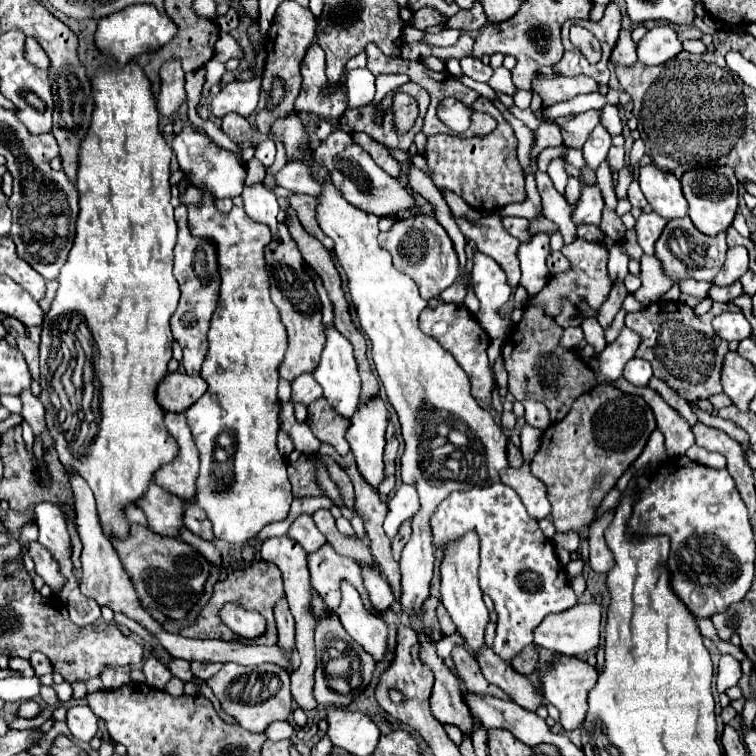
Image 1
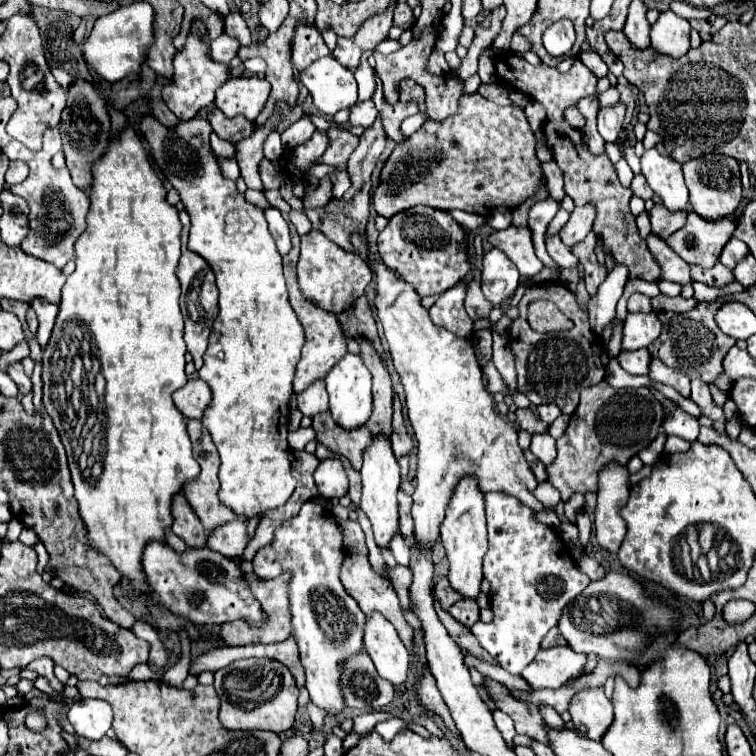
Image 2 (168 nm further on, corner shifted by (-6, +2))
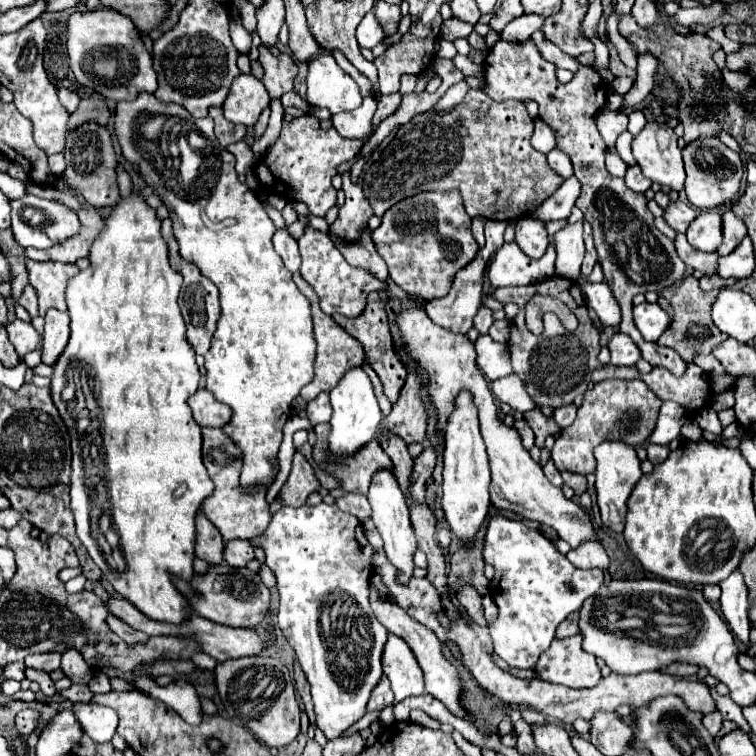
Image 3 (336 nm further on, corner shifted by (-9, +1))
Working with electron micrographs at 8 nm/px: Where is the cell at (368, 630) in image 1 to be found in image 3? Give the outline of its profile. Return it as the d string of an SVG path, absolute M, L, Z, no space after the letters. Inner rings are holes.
M392 633L388 635L388 643L382 655L382 665L384 665L384 675L392 683L396 701L426 693L422 669L418 667L418 661L414 659L414 653L410 651L404 639Z

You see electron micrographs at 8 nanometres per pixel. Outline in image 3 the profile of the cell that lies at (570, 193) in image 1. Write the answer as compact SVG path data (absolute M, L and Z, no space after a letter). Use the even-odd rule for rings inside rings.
M504 243L490 261L488 279L494 287L540 283L554 275L554 259L554 245L548 247L542 259L530 259L516 243Z

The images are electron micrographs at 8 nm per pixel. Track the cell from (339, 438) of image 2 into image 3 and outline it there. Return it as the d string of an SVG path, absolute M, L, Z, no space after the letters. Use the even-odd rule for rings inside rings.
M322 423L314 427L316 433L316 443L312 447L312 457L314 461L330 475L334 475L340 481L340 487L344 491L350 493L360 493L366 495L372 477L382 471L388 469L390 473L394 473L394 465L390 463L388 455L382 451L380 443L374 439L370 441L366 447L362 447L362 451L358 451L354 457L342 459L342 457L334 457L334 455L326 455L326 437L330 433L330 425Z

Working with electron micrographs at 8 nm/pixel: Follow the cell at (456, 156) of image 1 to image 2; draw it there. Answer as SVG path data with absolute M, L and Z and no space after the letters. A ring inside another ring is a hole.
M475 92L461 98L457 116L443 122L427 120L413 136L407 138L405 144L393 150L393 154L385 162L385 168L381 170L381 184L375 188L373 206L377 214L385 218L391 218L393 214L417 204L441 210L459 208L491 218L493 214L513 210L527 198L531 198L537 190L539 178L541 166L535 154L535 138L525 112L515 106L497 106L495 102L489 102L479 92Z

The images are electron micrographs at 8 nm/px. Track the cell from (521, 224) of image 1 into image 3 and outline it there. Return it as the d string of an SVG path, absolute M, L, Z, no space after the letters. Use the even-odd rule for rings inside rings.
M572 175L570 179L566 179L560 189L546 199L546 203L542 203L532 217L542 219L542 221L554 221L554 219L566 219L572 213L572 207L576 205L576 199L580 195L580 183L578 179Z

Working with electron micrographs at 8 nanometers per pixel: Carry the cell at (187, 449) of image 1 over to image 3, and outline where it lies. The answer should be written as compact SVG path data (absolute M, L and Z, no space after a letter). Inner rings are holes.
M210 427L202 429L202 437L204 437L204 447L202 447L204 465L210 473L210 479L216 485L216 491L206 499L206 503L202 503L202 513L218 527L218 531L226 541L250 539L260 535L272 519L270 505L266 501L268 487L254 487L254 491L242 491L242 485L240 485L242 453L238 453L238 447L234 447L234 441L222 429L210 429Z

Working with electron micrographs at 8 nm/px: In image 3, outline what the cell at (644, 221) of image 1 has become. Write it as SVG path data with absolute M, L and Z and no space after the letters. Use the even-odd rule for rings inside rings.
M674 201L666 207L664 211L664 219L668 221L668 225L678 231L678 233L684 233L688 229L688 225L698 217L698 211L694 207L690 207L688 203L684 201Z

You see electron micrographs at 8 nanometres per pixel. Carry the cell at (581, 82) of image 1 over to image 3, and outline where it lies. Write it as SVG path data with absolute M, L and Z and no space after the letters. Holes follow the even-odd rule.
M530 37L520 43L500 39L484 59L484 77L484 93L494 101L534 99L540 105L540 119L544 119L556 131L558 149L570 155L574 175L582 183L582 193L576 207L582 209L586 221L592 225L598 261L602 265L606 283L610 285L612 295L622 309L620 331L634 339L634 343L642 351L642 357L652 367L662 365L674 375L682 375L686 371L684 359L672 347L660 347L658 343L644 341L632 319L632 297L636 293L658 291L658 281L660 289L668 283L676 283L684 277L686 265L682 263L682 259L678 259L674 241L664 237L656 229L654 217L646 207L644 193L630 191L624 179L610 175L604 165L606 145L592 117L598 109L606 105L606 83L598 77L598 73L586 67L580 69L570 83L560 83L556 77L556 65L548 63L540 55L538 47Z

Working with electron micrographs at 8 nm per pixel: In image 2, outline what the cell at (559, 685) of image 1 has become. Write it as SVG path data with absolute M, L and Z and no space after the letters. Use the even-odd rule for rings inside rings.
M579 690L569 702L569 714L575 730L591 740L601 740L613 720L613 706L603 690Z

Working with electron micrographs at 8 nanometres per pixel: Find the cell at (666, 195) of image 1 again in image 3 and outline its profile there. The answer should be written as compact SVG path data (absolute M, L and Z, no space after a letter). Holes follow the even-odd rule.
M648 121L632 141L632 153L642 169L642 175L660 183L662 187L684 189L682 151L676 133L666 123Z

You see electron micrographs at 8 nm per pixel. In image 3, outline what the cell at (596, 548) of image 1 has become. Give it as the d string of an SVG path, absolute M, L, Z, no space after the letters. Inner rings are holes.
M604 441L594 449L594 457L598 461L596 465L596 493L598 493L598 507L602 521L608 529L622 533L624 529L624 517L626 517L626 499L630 497L630 491L642 477L640 459L634 451L634 447L622 443L622 441Z

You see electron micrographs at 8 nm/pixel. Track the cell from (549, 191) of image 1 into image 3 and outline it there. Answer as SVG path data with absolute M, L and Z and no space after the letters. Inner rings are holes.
M552 149L548 153L548 165L560 173L564 179L568 179L572 175L572 163L570 163L570 157L564 153L564 151L558 151L558 149Z

